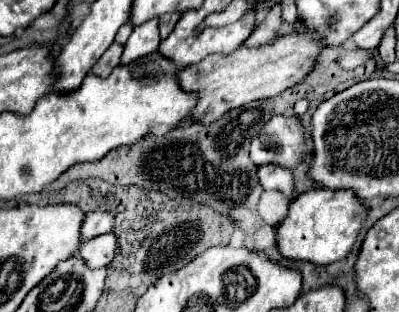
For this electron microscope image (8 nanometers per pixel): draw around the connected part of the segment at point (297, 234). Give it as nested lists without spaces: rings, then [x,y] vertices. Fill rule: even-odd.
[[[312,188],[290,202],[286,218],[276,228],[276,246],[288,260],[304,260],[316,266],[326,266],[342,260],[350,252],[364,218],[366,208],[354,192]]]

